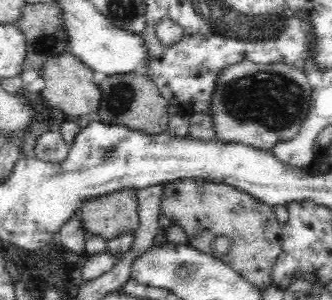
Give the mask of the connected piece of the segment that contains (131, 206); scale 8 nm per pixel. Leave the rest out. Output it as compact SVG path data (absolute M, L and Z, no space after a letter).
M129 188L103 195L99 199L85 200L81 210L81 219L85 229L91 234L103 236L107 241L130 231L135 233L139 226L139 203L137 203L136 194L135 190Z

